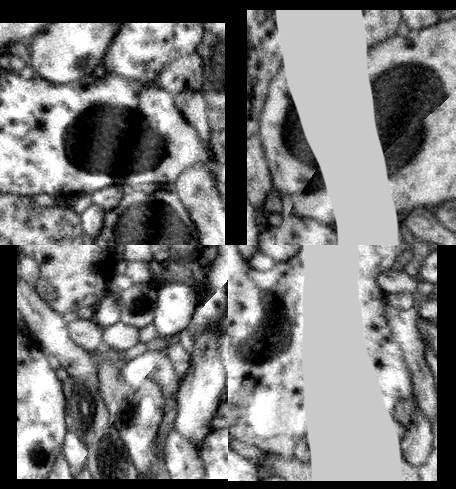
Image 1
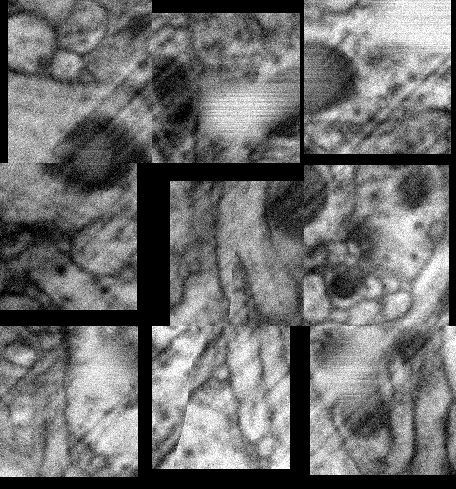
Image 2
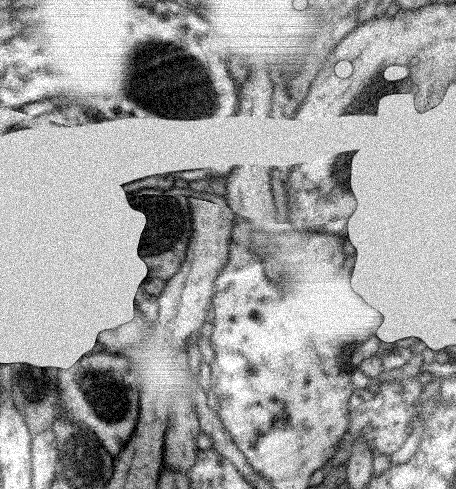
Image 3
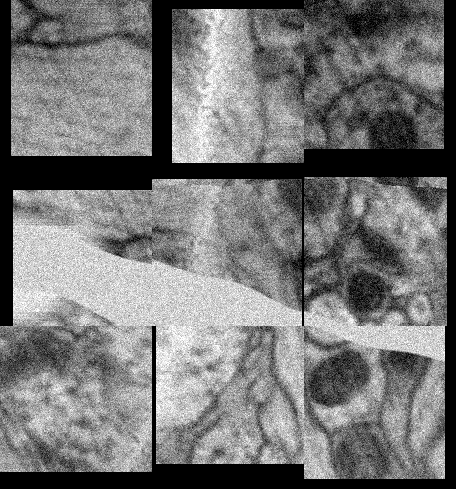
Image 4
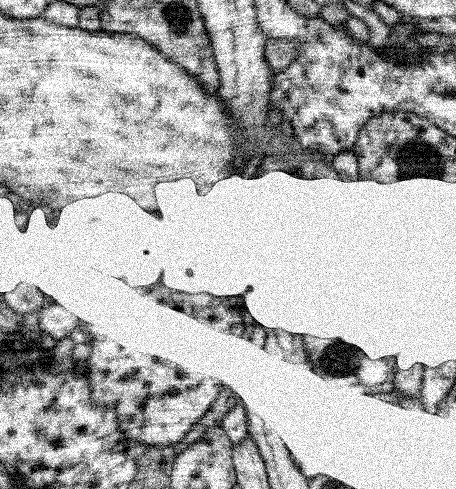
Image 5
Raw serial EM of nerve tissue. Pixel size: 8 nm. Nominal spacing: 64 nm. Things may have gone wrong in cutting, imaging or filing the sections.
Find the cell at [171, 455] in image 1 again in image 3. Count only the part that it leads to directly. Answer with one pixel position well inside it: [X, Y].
[174, 488]

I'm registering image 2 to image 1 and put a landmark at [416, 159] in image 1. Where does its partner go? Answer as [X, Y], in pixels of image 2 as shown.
[42, 176]

